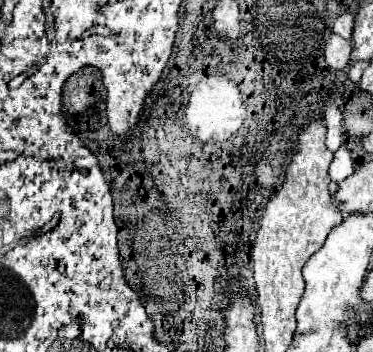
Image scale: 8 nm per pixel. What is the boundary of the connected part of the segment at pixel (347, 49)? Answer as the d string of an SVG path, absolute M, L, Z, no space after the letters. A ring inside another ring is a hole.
M331 34L323 48L323 56L325 56L325 62L329 64L329 68L347 70L349 56L351 56L351 42L347 42L345 38L341 38L337 34Z

